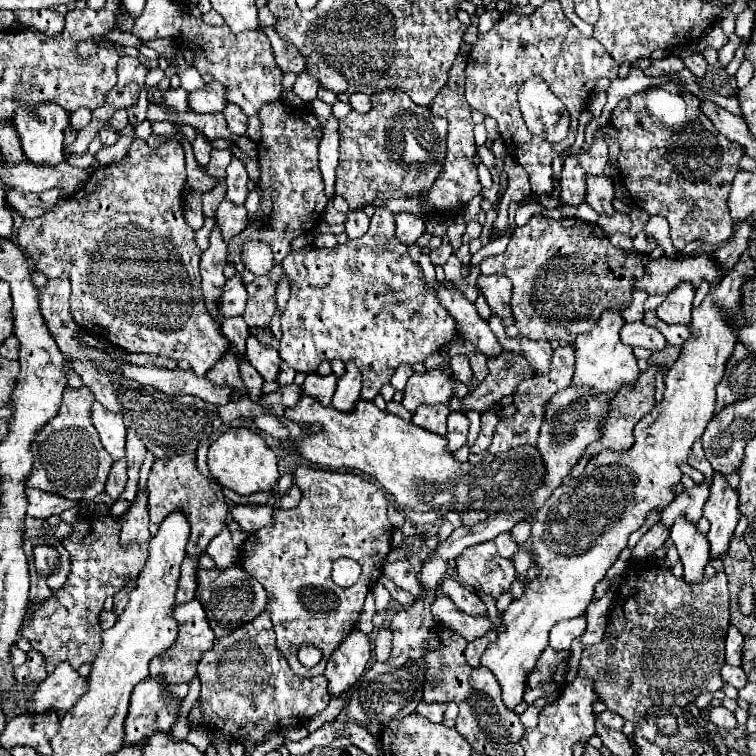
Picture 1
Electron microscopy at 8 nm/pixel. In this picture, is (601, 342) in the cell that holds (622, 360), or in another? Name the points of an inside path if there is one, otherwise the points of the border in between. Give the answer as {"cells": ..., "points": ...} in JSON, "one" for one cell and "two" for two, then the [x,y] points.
{"cells":"one","points":[[611,357],[609,342]]}

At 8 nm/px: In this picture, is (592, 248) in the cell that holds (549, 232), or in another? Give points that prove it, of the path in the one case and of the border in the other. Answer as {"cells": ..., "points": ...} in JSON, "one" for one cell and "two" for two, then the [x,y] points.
{"cells":"one","points":[[568,244]]}

